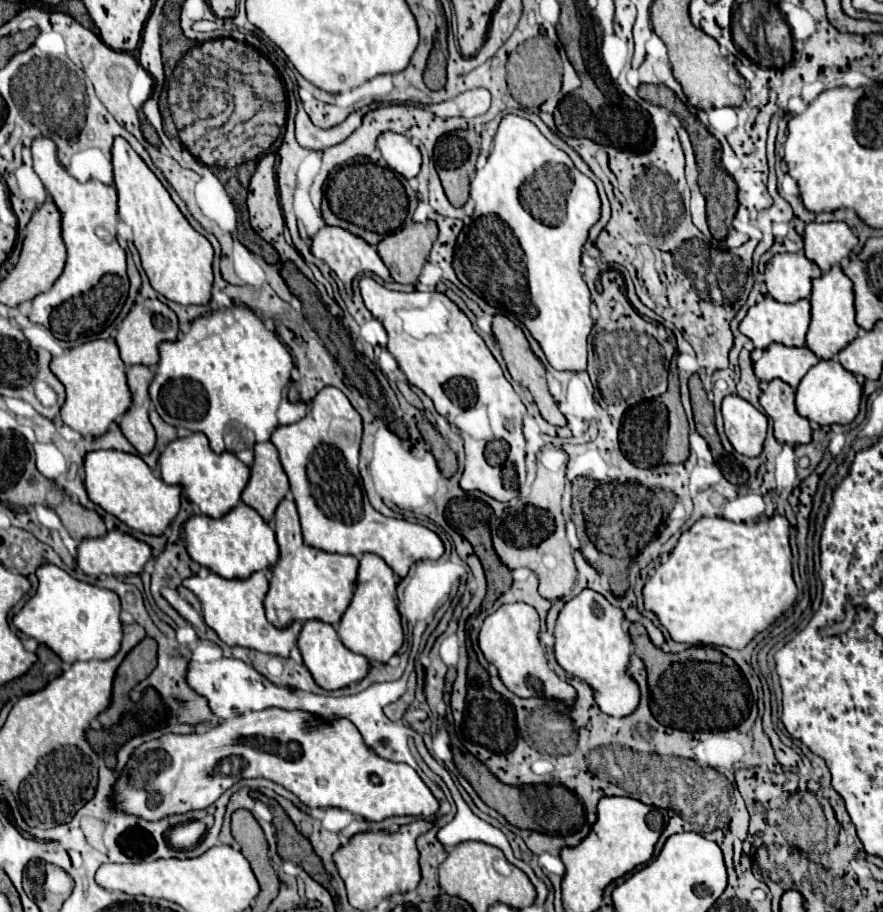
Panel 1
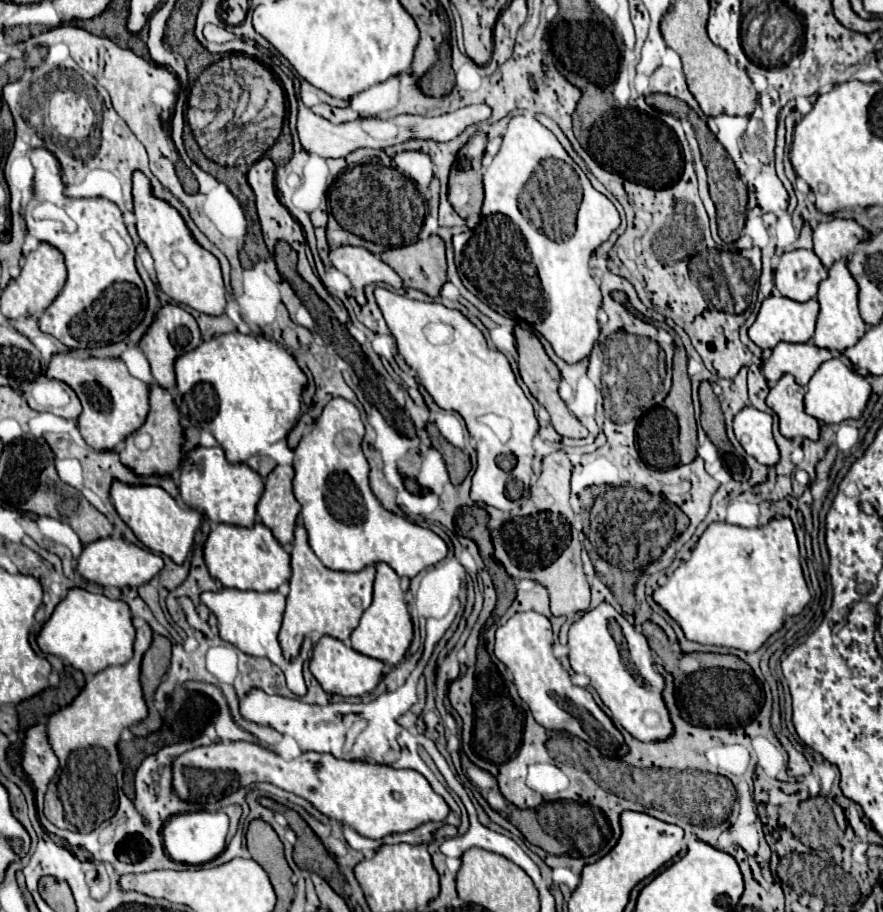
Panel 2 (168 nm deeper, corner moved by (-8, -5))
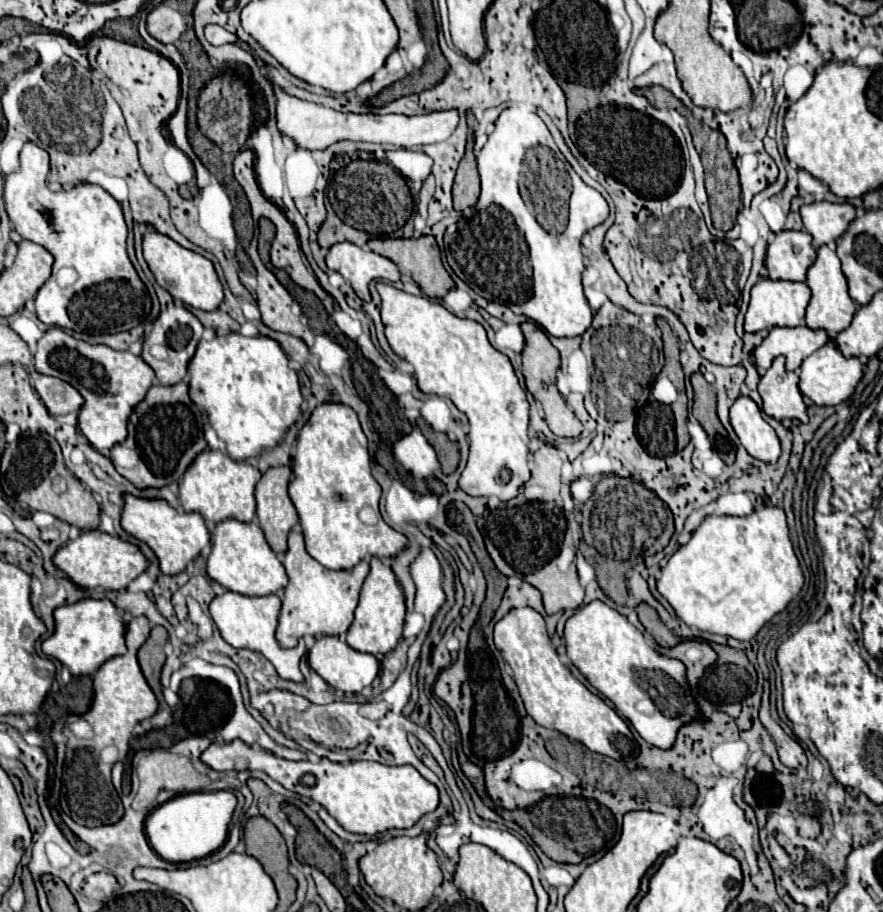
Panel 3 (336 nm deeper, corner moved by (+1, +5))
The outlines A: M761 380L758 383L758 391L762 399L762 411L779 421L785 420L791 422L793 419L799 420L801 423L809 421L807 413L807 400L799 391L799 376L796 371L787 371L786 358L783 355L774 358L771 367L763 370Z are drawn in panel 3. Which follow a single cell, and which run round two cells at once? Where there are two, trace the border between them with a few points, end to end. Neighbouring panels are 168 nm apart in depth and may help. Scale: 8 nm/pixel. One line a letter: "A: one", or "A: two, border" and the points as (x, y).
A: one

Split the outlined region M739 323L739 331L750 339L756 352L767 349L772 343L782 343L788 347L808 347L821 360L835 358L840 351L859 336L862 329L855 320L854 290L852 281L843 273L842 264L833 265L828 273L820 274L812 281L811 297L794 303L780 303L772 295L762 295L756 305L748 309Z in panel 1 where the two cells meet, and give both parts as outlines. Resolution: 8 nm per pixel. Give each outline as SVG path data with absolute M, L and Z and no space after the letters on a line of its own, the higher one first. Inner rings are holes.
M842 264L833 265L828 273L814 278L809 300L811 321L806 335L806 347L821 360L835 358L862 331L855 320L853 284L843 273Z
M762 295L756 305L748 309L745 317L739 323L739 331L750 339L756 352L767 349L772 343L782 343L788 347L806 346L806 335L811 321L811 304L809 298L800 299L794 303L780 303L772 295Z

